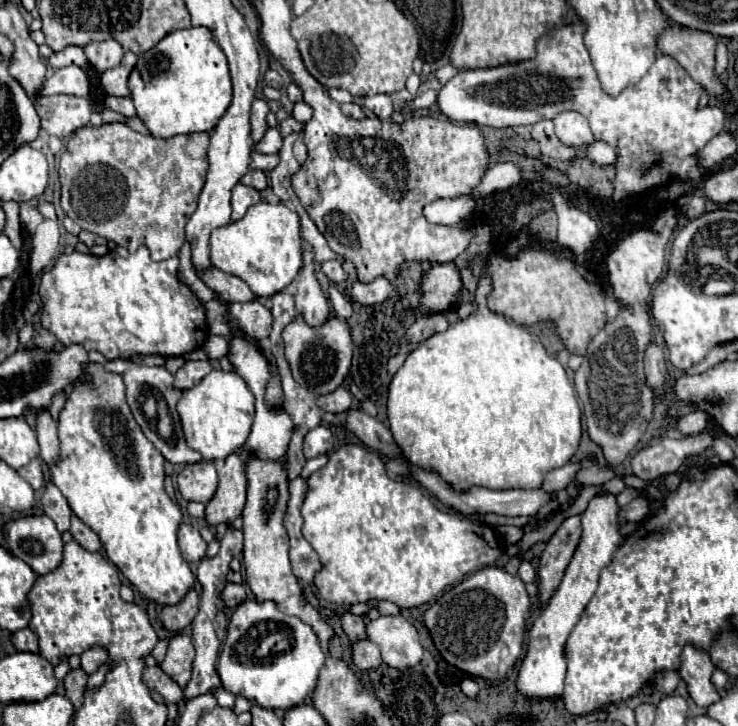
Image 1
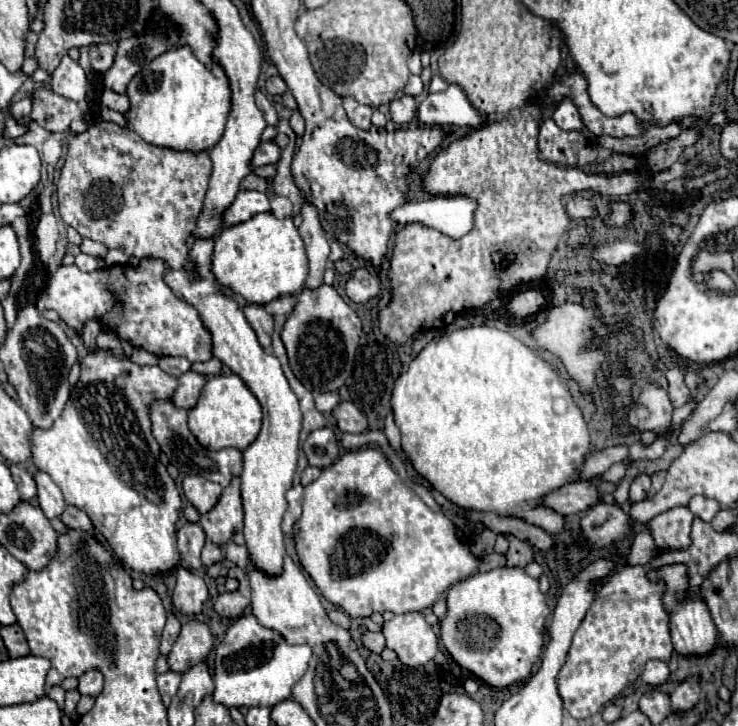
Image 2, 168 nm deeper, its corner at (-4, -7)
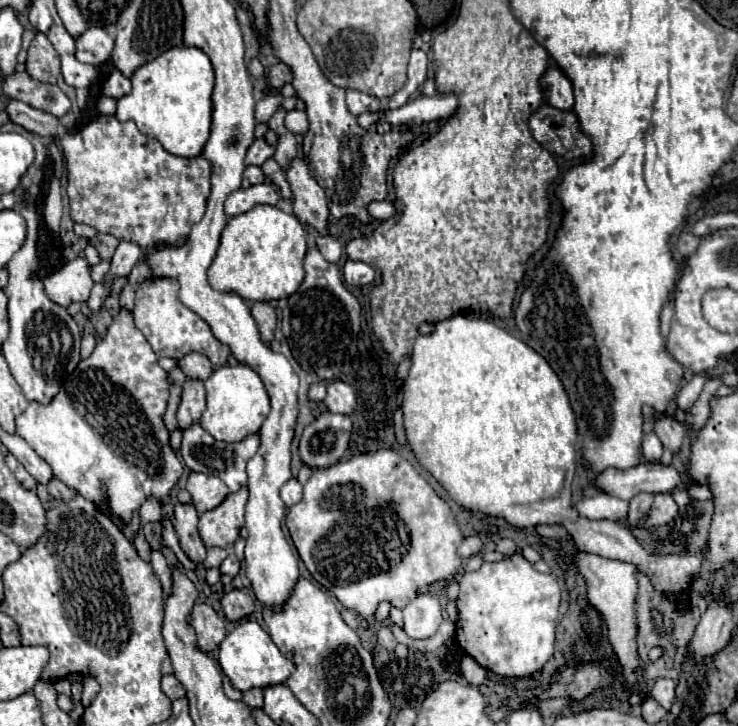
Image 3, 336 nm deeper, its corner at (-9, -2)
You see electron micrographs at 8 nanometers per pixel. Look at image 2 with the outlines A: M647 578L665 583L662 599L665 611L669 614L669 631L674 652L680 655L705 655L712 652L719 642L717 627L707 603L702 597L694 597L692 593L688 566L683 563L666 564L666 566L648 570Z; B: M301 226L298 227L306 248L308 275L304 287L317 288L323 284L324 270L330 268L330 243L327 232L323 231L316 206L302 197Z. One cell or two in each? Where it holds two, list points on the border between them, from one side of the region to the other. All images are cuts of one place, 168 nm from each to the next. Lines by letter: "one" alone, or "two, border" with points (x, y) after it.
A: one
B: one

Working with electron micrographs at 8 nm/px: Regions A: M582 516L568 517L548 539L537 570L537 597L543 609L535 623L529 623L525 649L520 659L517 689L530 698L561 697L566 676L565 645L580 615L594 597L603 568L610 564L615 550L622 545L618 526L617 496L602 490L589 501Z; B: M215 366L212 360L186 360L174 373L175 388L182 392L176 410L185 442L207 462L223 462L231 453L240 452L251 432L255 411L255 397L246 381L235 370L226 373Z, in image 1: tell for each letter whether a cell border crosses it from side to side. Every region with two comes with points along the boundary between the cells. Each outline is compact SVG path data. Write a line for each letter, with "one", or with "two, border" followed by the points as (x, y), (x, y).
A: two, border (582, 516), (580, 520), (581, 535), (577, 546), (558, 586), (546, 602), (546, 606)
B: two, border (215, 367), (194, 385), (181, 391)

